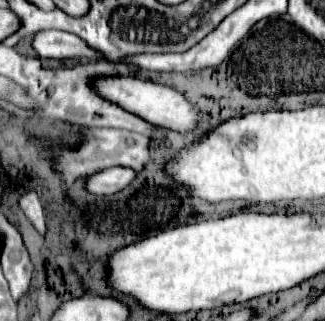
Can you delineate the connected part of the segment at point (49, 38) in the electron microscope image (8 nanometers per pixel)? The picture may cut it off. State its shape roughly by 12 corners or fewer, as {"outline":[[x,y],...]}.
{"outline":[[43,30],[33,48],[41,58],[107,60],[75,34]]}

